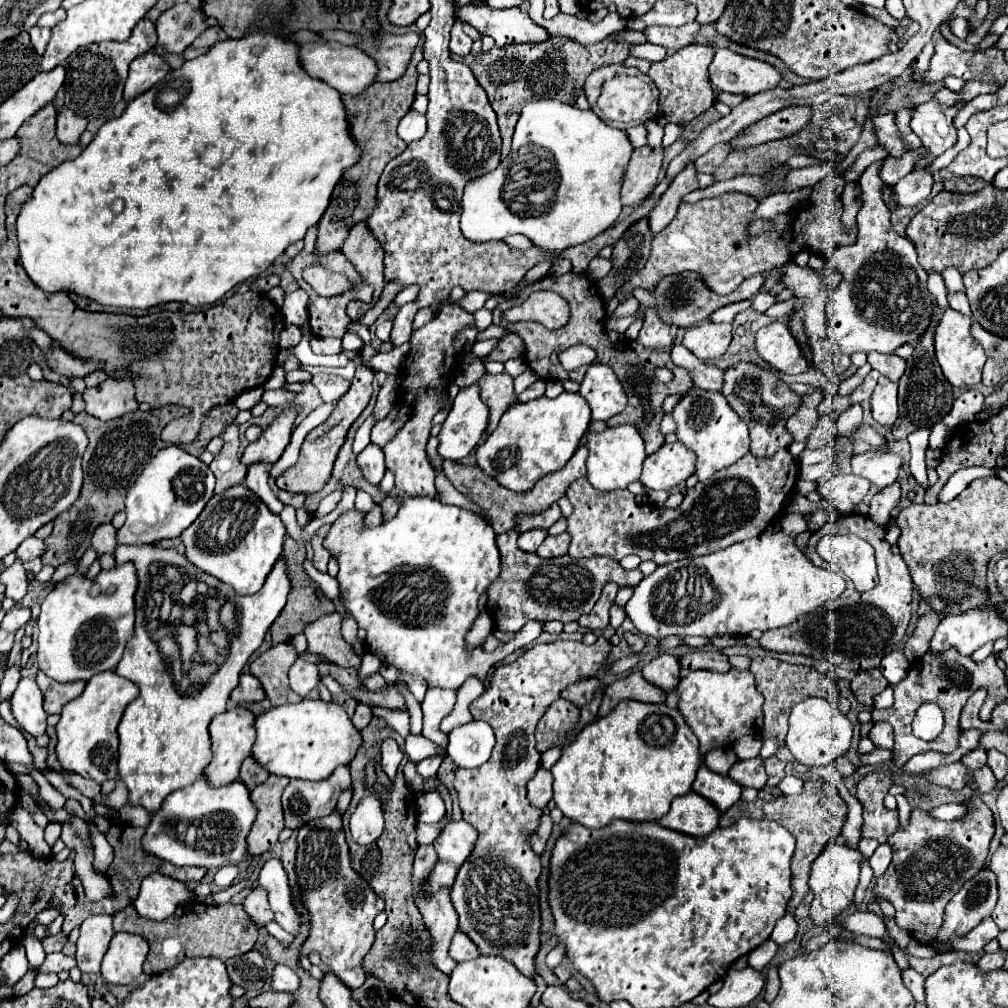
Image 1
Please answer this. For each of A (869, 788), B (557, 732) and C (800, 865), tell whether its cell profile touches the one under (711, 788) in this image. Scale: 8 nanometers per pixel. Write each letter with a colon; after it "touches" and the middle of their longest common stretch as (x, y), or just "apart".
A: apart
B: apart
C: touches (730, 806)

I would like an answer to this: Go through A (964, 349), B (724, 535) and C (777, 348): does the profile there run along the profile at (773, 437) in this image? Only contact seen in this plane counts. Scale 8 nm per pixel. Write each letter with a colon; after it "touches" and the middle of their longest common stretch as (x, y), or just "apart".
A: apart
B: touches (765, 457)
C: touches (771, 369)

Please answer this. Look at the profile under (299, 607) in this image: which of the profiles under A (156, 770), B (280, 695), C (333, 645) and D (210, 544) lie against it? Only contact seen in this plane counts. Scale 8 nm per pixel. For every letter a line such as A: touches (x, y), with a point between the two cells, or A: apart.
A: touches (288, 592)
B: touches (280, 643)
C: touches (317, 619)
D: touches (282, 546)

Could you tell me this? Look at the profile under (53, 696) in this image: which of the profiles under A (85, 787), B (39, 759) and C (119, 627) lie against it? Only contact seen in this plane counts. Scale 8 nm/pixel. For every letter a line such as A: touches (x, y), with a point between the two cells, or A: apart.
A: apart
B: apart
C: touches (60, 682)

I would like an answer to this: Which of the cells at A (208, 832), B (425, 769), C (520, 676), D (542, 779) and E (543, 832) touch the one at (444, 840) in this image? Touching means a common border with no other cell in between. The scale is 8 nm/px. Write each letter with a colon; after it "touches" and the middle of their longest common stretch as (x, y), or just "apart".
A: apart
B: apart
C: touches (474, 842)
D: apart
E: apart

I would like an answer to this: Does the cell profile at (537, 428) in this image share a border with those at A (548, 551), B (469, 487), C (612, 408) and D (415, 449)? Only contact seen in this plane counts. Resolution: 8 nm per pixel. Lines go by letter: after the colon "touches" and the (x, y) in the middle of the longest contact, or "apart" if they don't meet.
A: apart
B: touches (504, 486)
C: touches (586, 403)
D: apart

